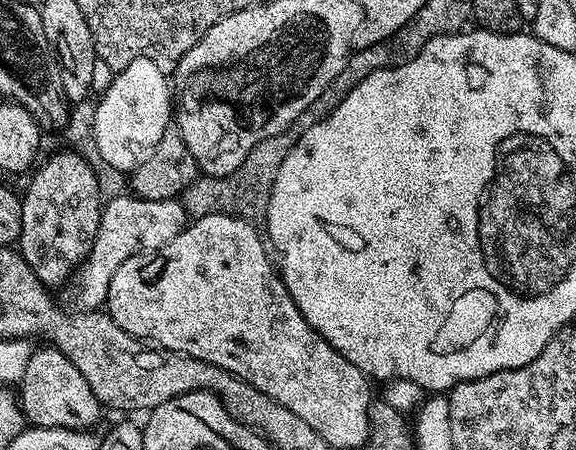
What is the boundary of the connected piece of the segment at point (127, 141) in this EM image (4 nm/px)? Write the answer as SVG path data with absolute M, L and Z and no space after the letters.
M143 56L133 59L123 71L115 73L114 80L101 93L97 101L93 132L101 157L114 169L132 172L142 163L146 153L156 146L156 143L170 127L174 110L173 106L172 88L167 73L162 72L151 59Z

